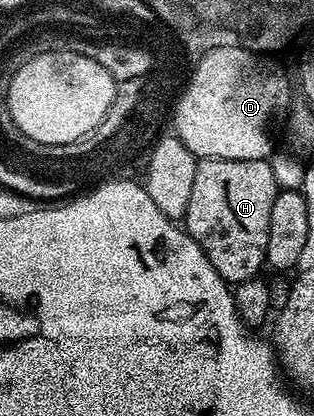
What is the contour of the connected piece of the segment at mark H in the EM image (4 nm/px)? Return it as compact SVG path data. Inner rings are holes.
M205 158L196 161L195 175L193 176L193 193L189 195L189 208L185 219L185 234L190 238L194 245L205 252L209 264L217 268L217 272L225 279L228 284L238 284L256 277L260 273L259 269L264 269L267 260L267 245L269 244L269 212L273 212L273 200L278 196L280 186L274 178L274 170L270 161L267 160L221 160L220 158Z

